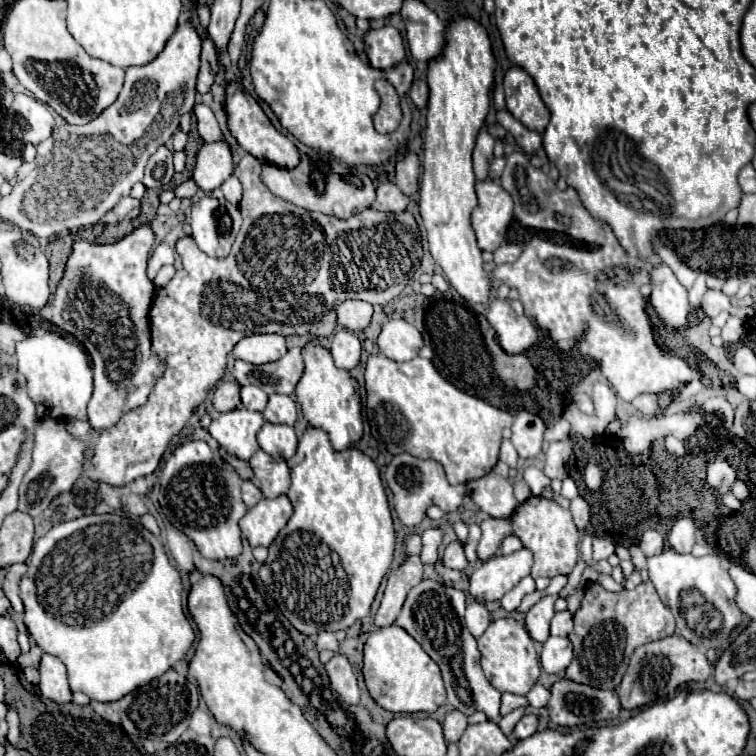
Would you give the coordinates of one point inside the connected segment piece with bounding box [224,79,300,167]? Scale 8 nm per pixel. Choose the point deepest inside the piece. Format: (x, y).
(248, 124)

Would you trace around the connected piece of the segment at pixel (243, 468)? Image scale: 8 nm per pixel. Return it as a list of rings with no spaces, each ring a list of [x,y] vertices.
[[[220,449],[220,455],[222,455],[224,461],[228,461],[228,463],[236,469],[236,473],[238,473],[242,479],[252,479],[252,469],[250,469],[250,463],[248,463],[248,461],[242,461],[242,459],[230,455],[230,453],[224,451],[224,449]]]

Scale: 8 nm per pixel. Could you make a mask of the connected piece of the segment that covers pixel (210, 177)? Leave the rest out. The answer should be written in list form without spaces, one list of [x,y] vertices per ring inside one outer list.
[[[222,141],[218,143],[204,143],[196,157],[196,169],[194,169],[194,181],[202,191],[212,191],[222,185],[224,179],[232,175],[232,153],[230,147]]]

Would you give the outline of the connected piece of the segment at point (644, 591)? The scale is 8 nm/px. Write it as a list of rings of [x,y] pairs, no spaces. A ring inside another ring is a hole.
[[[598,581],[588,583],[582,603],[574,613],[574,629],[568,635],[574,645],[574,659],[566,669],[566,677],[600,689],[616,689],[632,651],[644,643],[668,637],[674,631],[672,611],[660,601],[650,581],[642,581],[636,589],[624,589],[620,593],[606,591]]]

